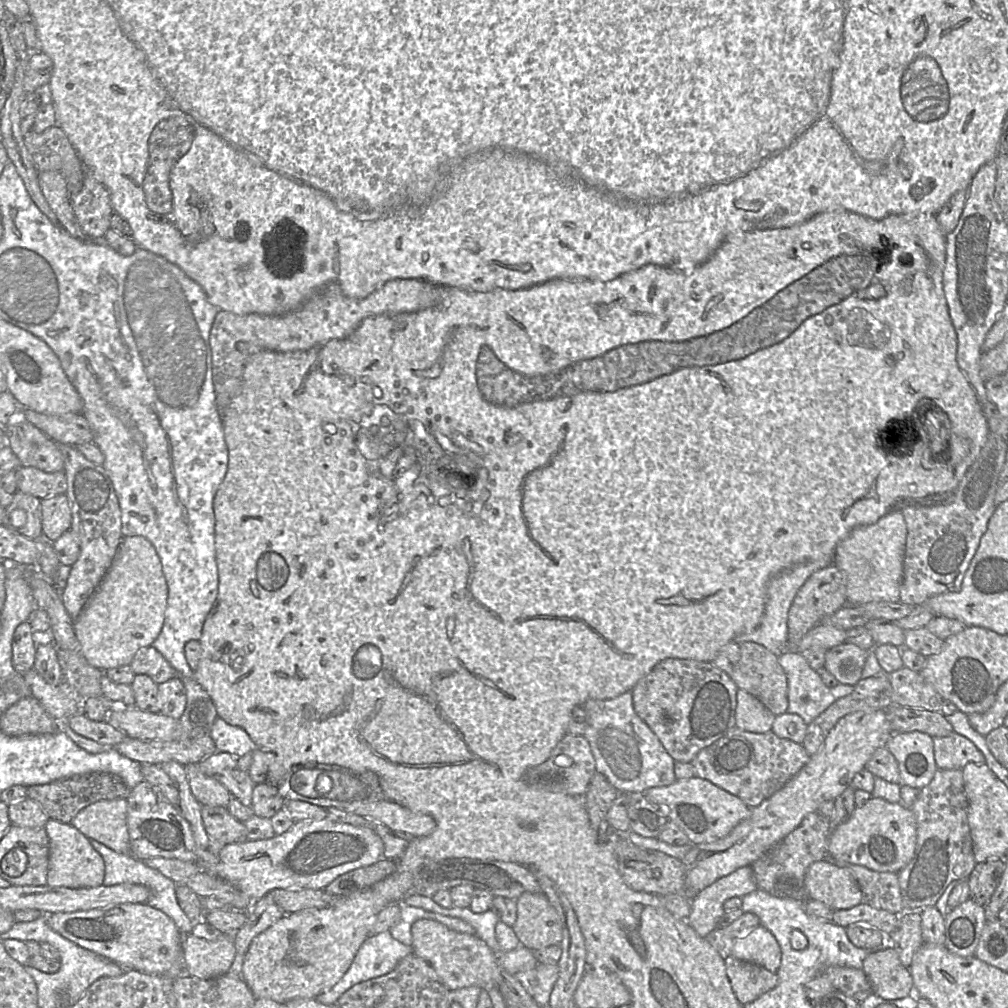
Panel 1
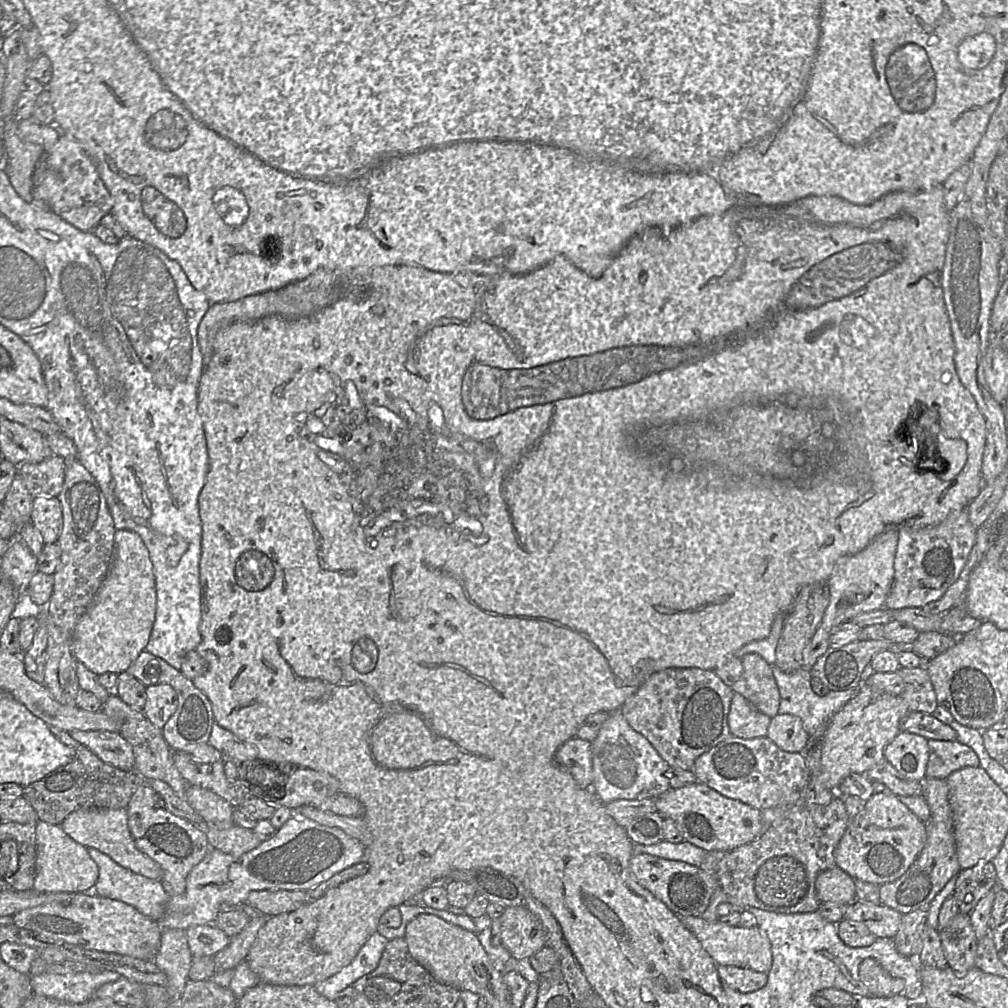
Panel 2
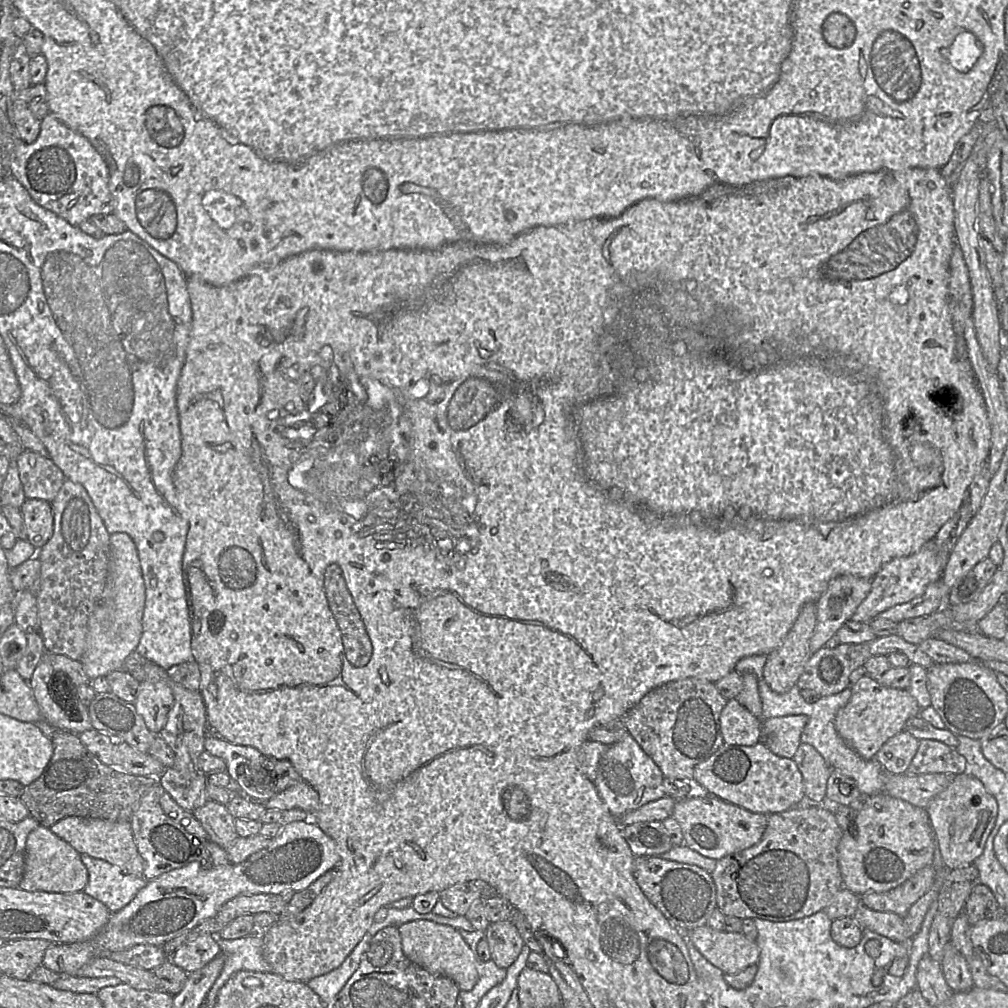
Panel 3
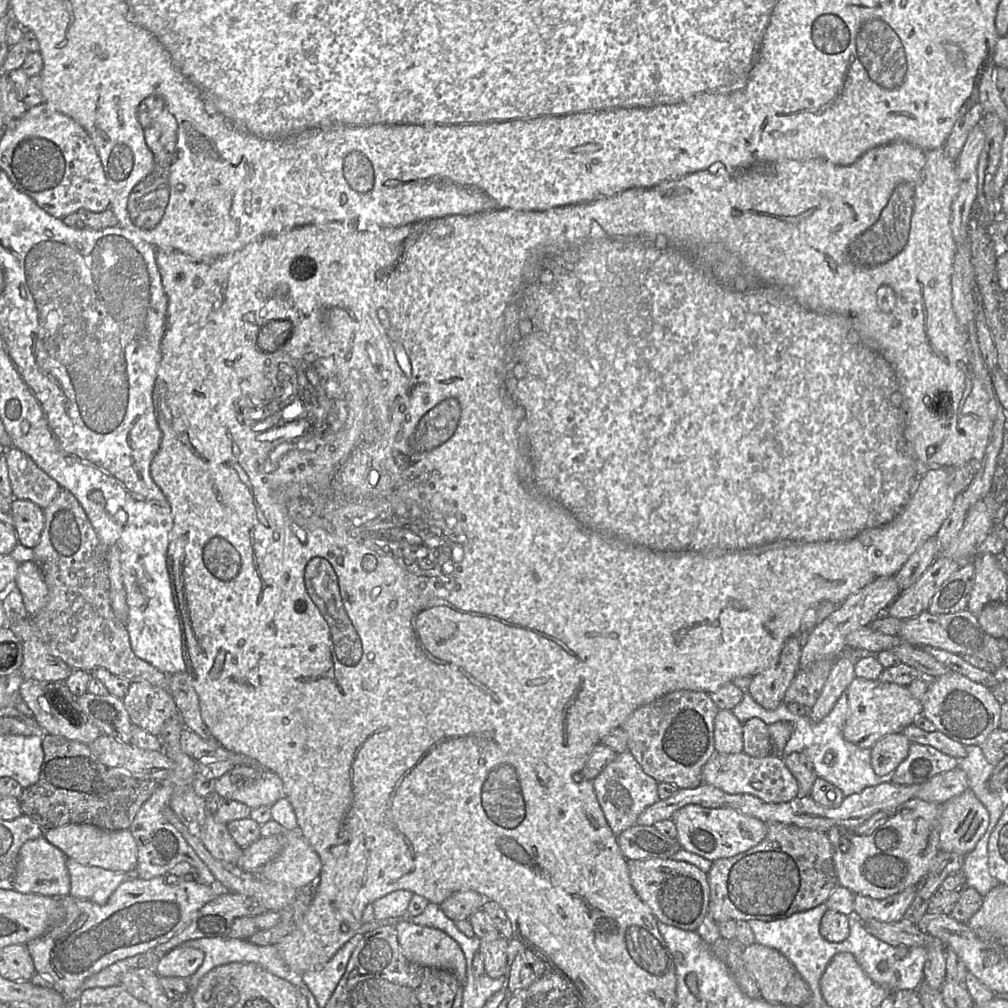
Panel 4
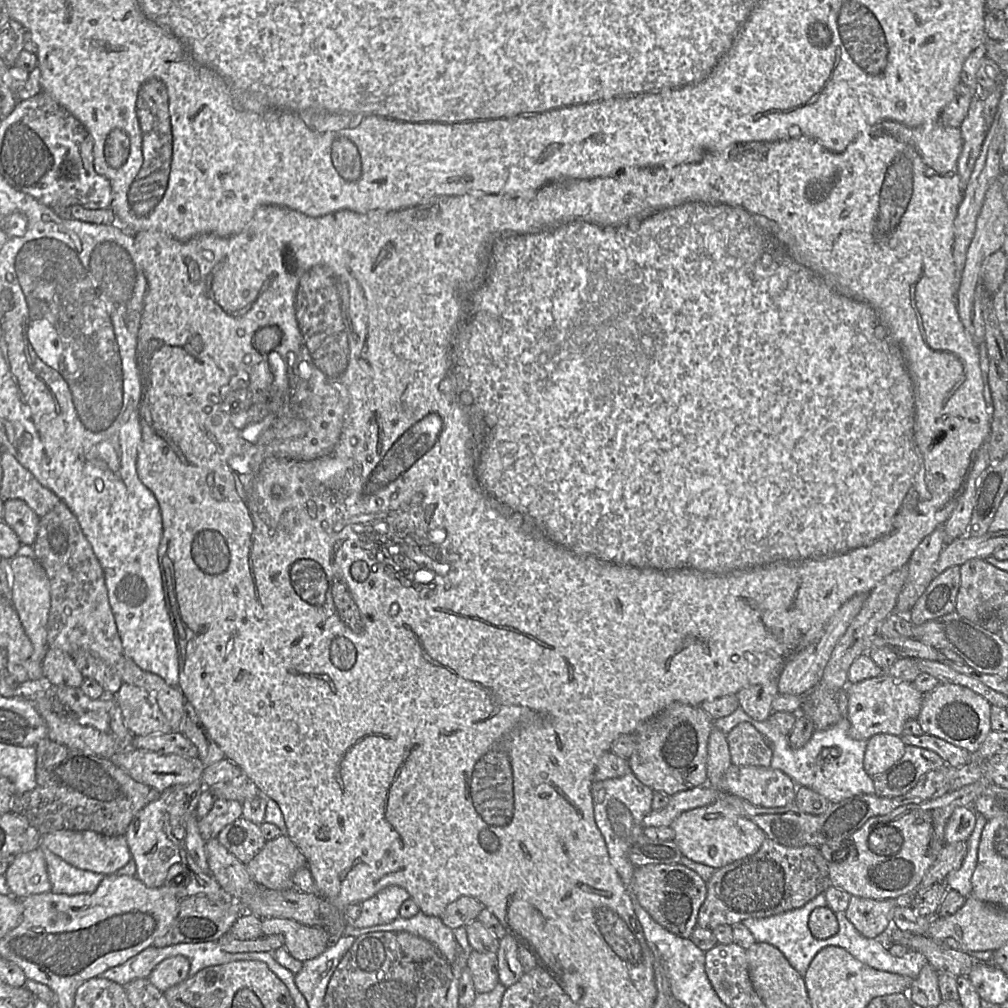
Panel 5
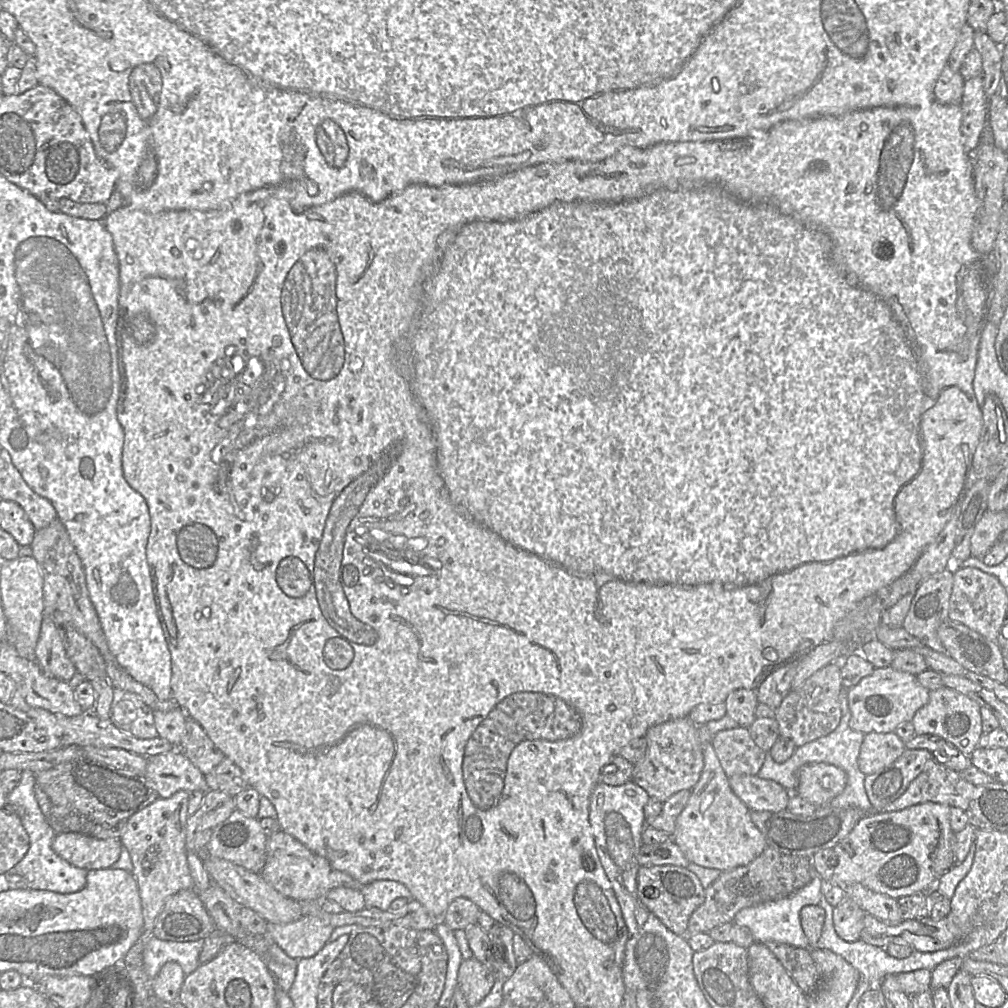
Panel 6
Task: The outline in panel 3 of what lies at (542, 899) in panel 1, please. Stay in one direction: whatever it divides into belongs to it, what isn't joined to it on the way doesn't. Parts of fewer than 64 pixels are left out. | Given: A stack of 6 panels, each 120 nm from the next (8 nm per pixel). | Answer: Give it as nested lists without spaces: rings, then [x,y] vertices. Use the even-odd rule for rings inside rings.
[[[510,921],[489,924],[485,930],[491,960],[500,968],[507,969],[517,959],[524,941],[516,926]]]

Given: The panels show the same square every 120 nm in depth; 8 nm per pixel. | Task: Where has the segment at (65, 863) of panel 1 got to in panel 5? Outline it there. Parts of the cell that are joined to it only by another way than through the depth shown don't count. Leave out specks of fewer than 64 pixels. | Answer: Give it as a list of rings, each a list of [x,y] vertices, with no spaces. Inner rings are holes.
[[[40,848],[18,855],[8,867],[5,878],[11,895],[17,899],[51,891],[45,857]]]

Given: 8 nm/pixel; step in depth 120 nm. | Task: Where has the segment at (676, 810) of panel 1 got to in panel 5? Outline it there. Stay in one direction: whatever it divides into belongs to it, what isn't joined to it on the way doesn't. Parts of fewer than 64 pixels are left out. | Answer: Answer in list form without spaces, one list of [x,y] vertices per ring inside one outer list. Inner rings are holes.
[[[724,800],[704,807],[694,808],[683,812],[671,826],[674,830],[674,842],[682,855],[695,862],[713,867],[722,868],[737,860],[755,854],[766,839],[764,831],[754,822],[742,816],[733,806]]]

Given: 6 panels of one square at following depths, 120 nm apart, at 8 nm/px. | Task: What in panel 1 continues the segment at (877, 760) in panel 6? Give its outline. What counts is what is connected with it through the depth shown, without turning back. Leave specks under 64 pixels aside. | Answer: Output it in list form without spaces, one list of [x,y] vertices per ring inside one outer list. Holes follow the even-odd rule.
[[[919,731],[898,732],[886,747],[897,761],[901,785],[922,789],[931,782],[938,770],[931,736]]]

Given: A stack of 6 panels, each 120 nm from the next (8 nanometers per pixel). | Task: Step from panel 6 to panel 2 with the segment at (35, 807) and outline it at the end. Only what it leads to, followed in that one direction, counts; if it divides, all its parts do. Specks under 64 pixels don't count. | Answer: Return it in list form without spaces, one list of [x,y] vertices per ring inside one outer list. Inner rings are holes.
[[[87,848],[90,857],[96,862],[99,875],[93,888],[98,896],[122,901],[140,911],[145,916],[159,921],[164,915],[165,906],[170,896],[165,891],[160,880],[147,878],[128,868],[122,867],[111,857],[94,848]]]

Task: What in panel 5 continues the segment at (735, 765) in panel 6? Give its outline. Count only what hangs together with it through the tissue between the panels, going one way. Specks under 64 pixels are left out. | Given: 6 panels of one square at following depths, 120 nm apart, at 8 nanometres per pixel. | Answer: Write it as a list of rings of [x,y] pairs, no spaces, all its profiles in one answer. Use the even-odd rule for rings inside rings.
[[[742,722],[727,734],[731,763],[736,766],[769,767],[772,749],[750,723]]]

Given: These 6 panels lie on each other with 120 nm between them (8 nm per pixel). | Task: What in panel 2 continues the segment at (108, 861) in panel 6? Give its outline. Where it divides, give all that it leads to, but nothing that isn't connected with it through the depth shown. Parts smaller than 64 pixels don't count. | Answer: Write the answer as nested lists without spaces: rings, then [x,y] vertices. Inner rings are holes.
[[[81,809],[69,814],[59,825],[75,842],[86,848],[94,848],[111,857],[116,863],[131,871],[154,880],[161,880],[161,866],[142,853],[135,845],[128,828],[126,809]]]

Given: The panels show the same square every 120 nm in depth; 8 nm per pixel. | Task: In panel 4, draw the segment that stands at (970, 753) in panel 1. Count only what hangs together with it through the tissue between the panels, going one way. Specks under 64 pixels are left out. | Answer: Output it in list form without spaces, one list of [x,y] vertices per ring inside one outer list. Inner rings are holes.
[[[911,743],[907,757],[888,778],[898,785],[920,785],[933,776],[955,769],[959,760],[929,745]]]

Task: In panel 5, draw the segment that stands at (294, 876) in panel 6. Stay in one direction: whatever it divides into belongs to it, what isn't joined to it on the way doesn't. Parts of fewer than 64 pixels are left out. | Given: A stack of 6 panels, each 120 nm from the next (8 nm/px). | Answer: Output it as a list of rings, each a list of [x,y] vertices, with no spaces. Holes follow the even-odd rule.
[[[286,834],[266,841],[263,848],[246,864],[247,871],[254,882],[274,890],[294,888],[293,875],[304,866],[307,866],[306,857]]]

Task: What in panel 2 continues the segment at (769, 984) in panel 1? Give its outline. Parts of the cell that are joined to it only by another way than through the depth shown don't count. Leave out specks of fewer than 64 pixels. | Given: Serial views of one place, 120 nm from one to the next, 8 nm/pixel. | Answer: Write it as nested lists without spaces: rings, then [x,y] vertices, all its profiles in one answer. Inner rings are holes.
[[[717,966],[723,986],[741,993],[750,993],[763,988],[767,983],[767,973],[756,972],[748,968]]]

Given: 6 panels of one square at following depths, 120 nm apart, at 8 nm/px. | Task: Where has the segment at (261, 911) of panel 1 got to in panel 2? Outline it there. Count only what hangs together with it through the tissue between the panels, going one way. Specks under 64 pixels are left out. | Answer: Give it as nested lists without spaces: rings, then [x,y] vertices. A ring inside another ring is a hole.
[[[260,914],[251,918],[237,935],[230,938],[229,944],[214,955],[215,973],[235,968],[246,959],[258,931],[266,923],[268,917],[270,916]]]

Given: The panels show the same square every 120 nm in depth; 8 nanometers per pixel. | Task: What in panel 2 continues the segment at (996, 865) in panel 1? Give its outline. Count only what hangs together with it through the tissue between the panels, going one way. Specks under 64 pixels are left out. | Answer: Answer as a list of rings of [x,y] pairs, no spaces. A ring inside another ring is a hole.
[[[991,861],[978,863],[977,865],[960,870],[955,876],[955,886],[952,896],[957,901],[959,913],[969,914],[977,903],[997,885],[997,874]]]

